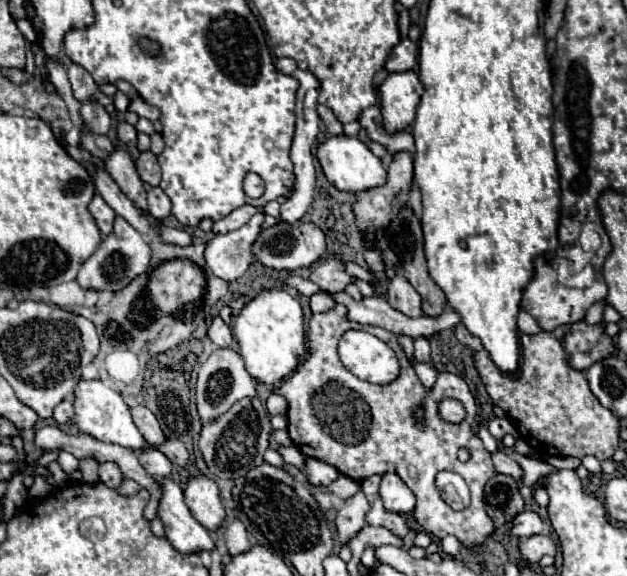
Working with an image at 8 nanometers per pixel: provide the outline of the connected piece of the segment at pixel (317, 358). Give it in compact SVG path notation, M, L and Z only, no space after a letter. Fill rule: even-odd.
M335 305L325 313L317 313L309 321L307 331L307 359L305 363L287 379L283 379L279 389L273 393L283 395L289 401L289 435L299 451L309 457L317 457L329 465L333 465L343 475L353 481L363 481L371 475L383 475L387 471L395 471L407 487L417 497L415 519L417 523L435 539L443 539L445 535L455 535L467 547L475 547L485 541L493 533L493 521L485 513L483 491L485 483L497 473L491 461L491 455L485 451L483 441L473 431L473 419L477 417L475 397L469 391L469 385L461 375L441 373L437 383L427 389L415 375L413 365L405 357L403 349L397 343L397 335L381 329L381 327L363 327L361 323L353 323L345 319L347 309L343 305ZM349 329L367 329L371 335L385 341L397 355L401 363L399 379L391 385L373 385L351 375L337 355L337 341ZM455 397L463 401L467 407L467 419L459 425L443 423L439 419L435 407L439 399ZM417 403L425 403L425 419L423 427L413 419L413 411ZM459 449L469 451L469 461L463 463L457 457ZM437 471L455 471L459 473L469 489L471 503L463 511L453 511L439 495L435 485Z

